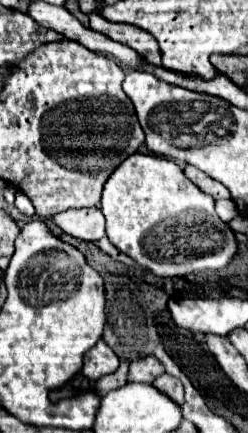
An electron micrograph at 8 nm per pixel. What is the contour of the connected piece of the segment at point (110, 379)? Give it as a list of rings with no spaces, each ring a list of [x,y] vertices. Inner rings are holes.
[[[129,359],[121,361],[119,369],[115,373],[109,373],[105,377],[101,377],[97,383],[95,383],[95,389],[99,395],[105,395],[107,391],[113,391],[113,389],[119,389],[127,383],[127,373],[129,373]]]

